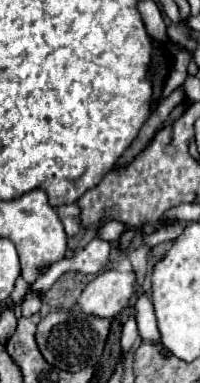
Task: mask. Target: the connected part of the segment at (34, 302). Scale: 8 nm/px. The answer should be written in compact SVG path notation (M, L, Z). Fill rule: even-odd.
M39 295L37 299L33 297L33 299L27 299L23 305L21 305L21 313L23 313L23 317L31 317L31 315L35 315L37 311L39 311L39 307L41 307L41 299L43 299L43 295Z

